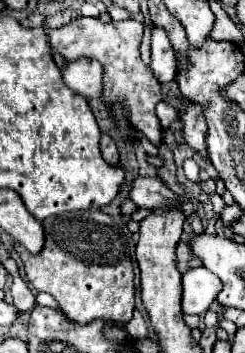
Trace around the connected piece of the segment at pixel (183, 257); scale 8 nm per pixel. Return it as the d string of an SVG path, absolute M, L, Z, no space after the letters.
M178 242L178 246L176 246L176 268L178 268L178 272L186 272L194 266L202 266L202 264L198 264L198 260L194 260L194 256L190 256L190 248L186 242Z

